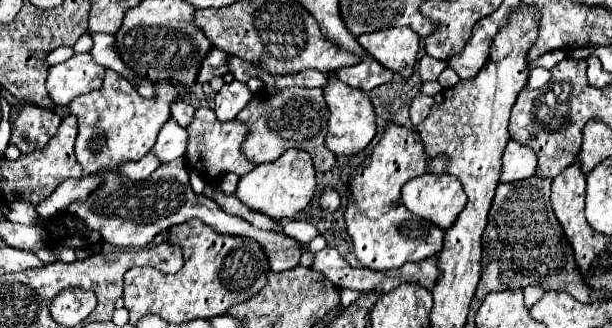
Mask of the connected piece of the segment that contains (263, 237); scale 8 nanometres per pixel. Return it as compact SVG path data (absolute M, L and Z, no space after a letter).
M185 159L163 163L157 171L153 171L143 181L131 181L123 175L107 175L103 179L101 187L97 187L87 197L87 201L71 203L71 207L67 207L67 211L73 215L79 215L89 229L99 231L103 235L103 239L115 247L139 249L139 247L149 245L155 235L159 235L161 231L165 231L173 225L181 225L189 219L201 219L203 223L213 227L217 233L251 237L257 243L261 243L269 257L271 271L279 273L285 269L293 269L299 265L299 259L301 259L301 243L295 241L293 237L253 227L251 223L247 223L241 217L227 215L225 211L219 209L219 205L215 201L207 199L205 195L193 193L191 183L189 183L189 167L187 167Z

